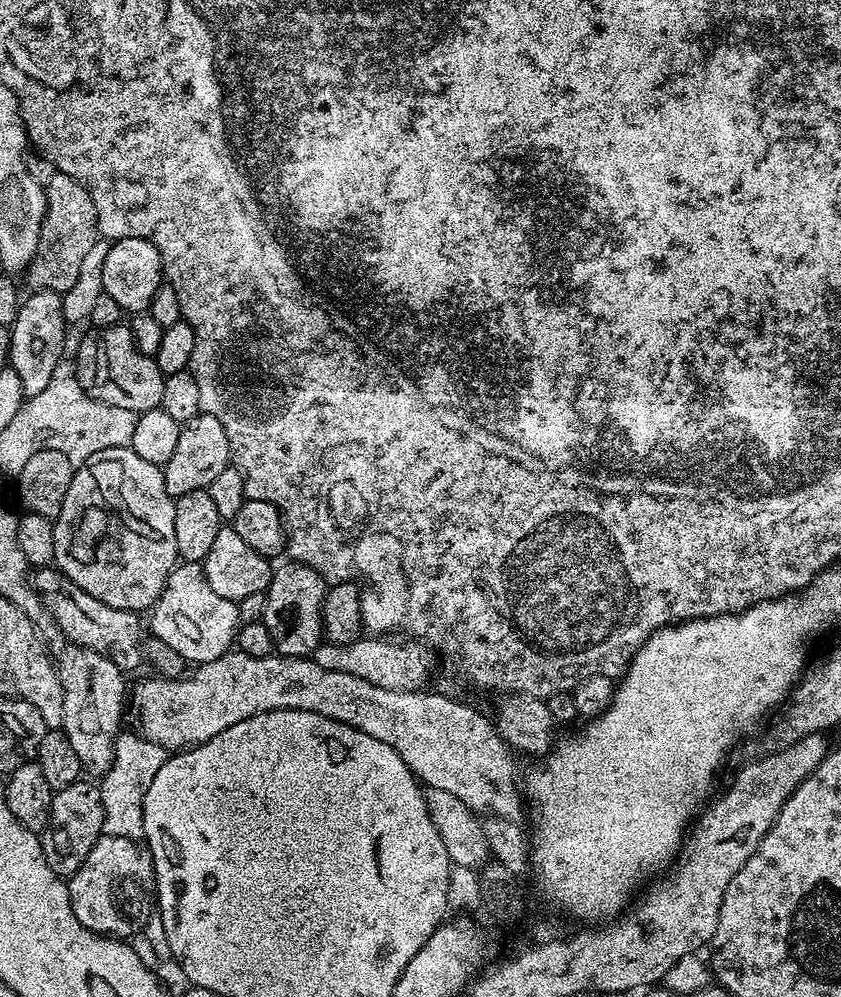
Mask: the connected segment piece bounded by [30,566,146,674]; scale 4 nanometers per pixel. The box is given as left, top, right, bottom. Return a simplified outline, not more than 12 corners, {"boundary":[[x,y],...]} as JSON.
{"boundary":[[52,566],[30,583],[67,643],[125,674],[145,663],[137,613],[98,602]]}

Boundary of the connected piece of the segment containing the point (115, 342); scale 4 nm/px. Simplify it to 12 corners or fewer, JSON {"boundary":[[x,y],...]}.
{"boundary":[[121,322],[92,328],[76,382],[137,414],[160,407],[164,373]]}

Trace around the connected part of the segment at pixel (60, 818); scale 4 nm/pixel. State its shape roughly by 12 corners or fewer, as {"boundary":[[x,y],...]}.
{"boundary":[[99,787],[54,793],[40,836],[50,870],[75,874],[104,832]]}

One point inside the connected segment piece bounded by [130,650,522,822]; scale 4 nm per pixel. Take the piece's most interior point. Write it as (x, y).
(445, 743)

